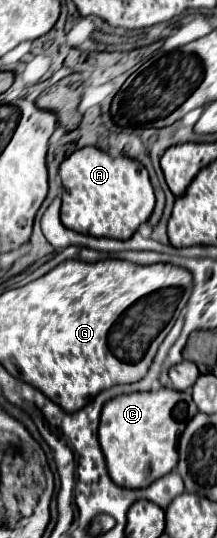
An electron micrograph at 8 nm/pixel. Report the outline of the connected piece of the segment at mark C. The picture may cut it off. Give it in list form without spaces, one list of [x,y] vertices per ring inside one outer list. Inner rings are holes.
[[[172,388],[120,394],[106,402],[98,436],[110,478],[124,488],[144,488],[168,474],[178,462],[178,438],[186,428],[186,420],[196,412],[192,396]]]

